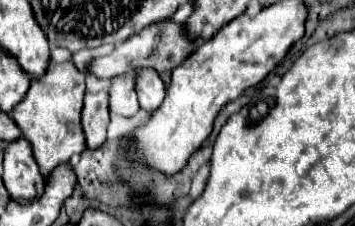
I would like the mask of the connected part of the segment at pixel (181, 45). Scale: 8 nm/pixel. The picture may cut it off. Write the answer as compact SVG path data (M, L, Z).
M163 21L163 23L149 25L147 29L143 29L137 35L131 35L127 41L123 41L121 45L117 45L109 55L93 57L91 63L87 65L87 73L93 75L93 77L99 77L99 79L125 75L125 73L131 73L137 67L151 67L157 73L161 73L161 71L169 73L173 67L177 67L179 63L183 63L193 49L195 49L195 45L187 39L185 29L183 29L181 23Z

